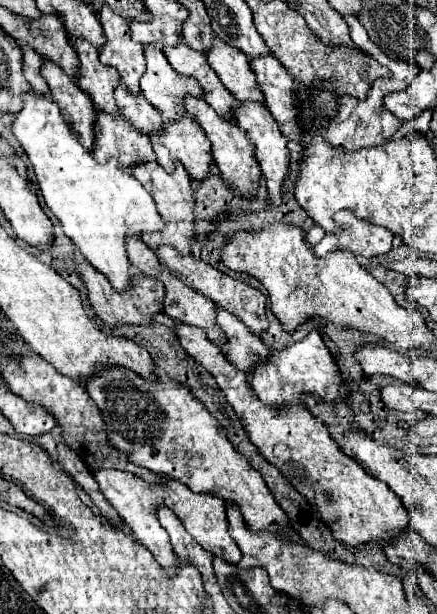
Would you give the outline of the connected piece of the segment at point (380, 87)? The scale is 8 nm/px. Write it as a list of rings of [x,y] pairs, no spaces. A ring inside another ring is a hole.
[[[343,16],[343,20],[345,20],[347,26],[349,26],[351,40],[353,40],[361,50],[373,54],[373,58],[375,58],[379,64],[387,66],[387,68],[391,70],[391,74],[393,74],[391,78],[377,78],[377,80],[371,84],[371,88],[369,88],[365,100],[357,100],[357,98],[345,96],[345,98],[341,100],[341,108],[339,108],[335,120],[327,126],[327,140],[333,142],[333,146],[341,146],[341,148],[345,148],[345,150],[357,150],[357,148],[377,146],[377,144],[385,142],[387,138],[391,138],[391,136],[399,130],[401,120],[399,120],[397,116],[393,116],[389,110],[383,108],[383,98],[385,98],[385,94],[389,94],[389,92],[407,88],[407,86],[411,84],[411,80],[415,78],[415,74],[417,74],[419,68],[413,66],[413,64],[409,64],[409,62],[403,62],[403,60],[391,60],[389,56],[385,56],[385,54],[369,40],[367,30],[359,24],[359,20],[357,20],[355,16]]]

